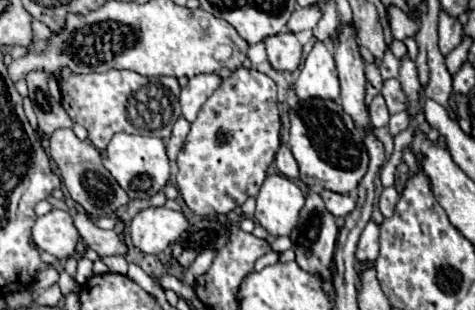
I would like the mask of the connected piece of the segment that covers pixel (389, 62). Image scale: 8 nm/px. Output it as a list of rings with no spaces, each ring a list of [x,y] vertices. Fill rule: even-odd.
[[[388,49],[384,61],[382,61],[378,67],[380,67],[382,77],[384,77],[384,79],[390,79],[390,77],[396,77],[396,75],[398,75],[398,67],[400,67],[400,63],[398,63],[398,59],[392,55],[392,51]]]

